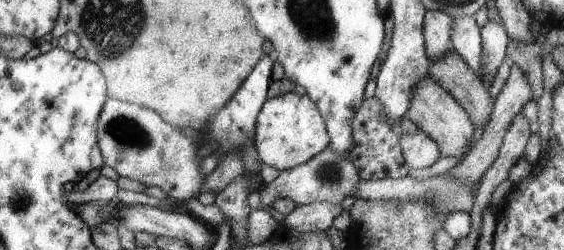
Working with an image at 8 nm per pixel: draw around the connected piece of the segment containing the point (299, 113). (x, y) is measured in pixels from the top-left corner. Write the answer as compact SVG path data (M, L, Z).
M289 92L267 99L266 104L263 104L255 131L255 150L261 163L280 171L289 170L307 163L329 144L330 133L327 132L326 120L310 96Z

